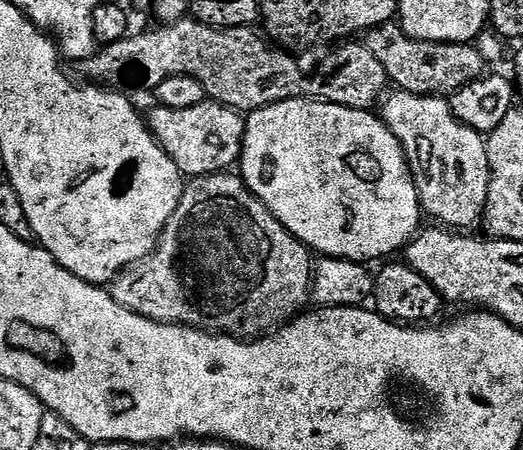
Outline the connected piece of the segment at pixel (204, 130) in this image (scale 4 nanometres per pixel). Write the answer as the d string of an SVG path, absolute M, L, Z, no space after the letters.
M197 100L192 106L165 106L163 104L157 105L157 110L153 112L152 118L150 114L150 125L152 128L153 134L156 135L157 138L160 139L161 145L164 146L165 149L171 150L171 153L174 155L176 162L179 163L181 171L189 172L188 170L196 170L192 172L200 172L203 166L212 166L215 162L232 162L236 158L239 159L241 152L243 151L243 142L244 142L244 134L245 128L247 126L245 117L241 114L241 116L232 108L220 104L218 102L208 102L209 100Z

